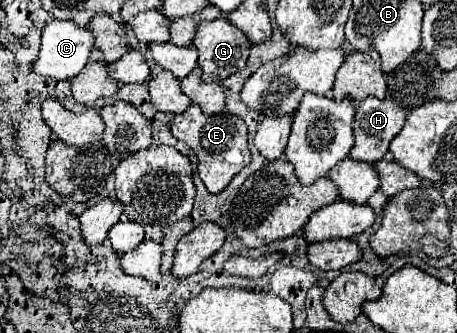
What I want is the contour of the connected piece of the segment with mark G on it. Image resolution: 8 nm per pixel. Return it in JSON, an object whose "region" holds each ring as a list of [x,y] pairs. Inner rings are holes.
{"region":[[[220,17],[220,19],[214,19],[214,21],[202,21],[198,25],[196,37],[194,37],[194,47],[200,53],[198,65],[202,67],[202,81],[220,83],[228,75],[246,67],[246,59],[248,59],[252,43],[248,41],[248,37],[240,29],[234,29],[234,25],[230,25],[230,21]]]}

